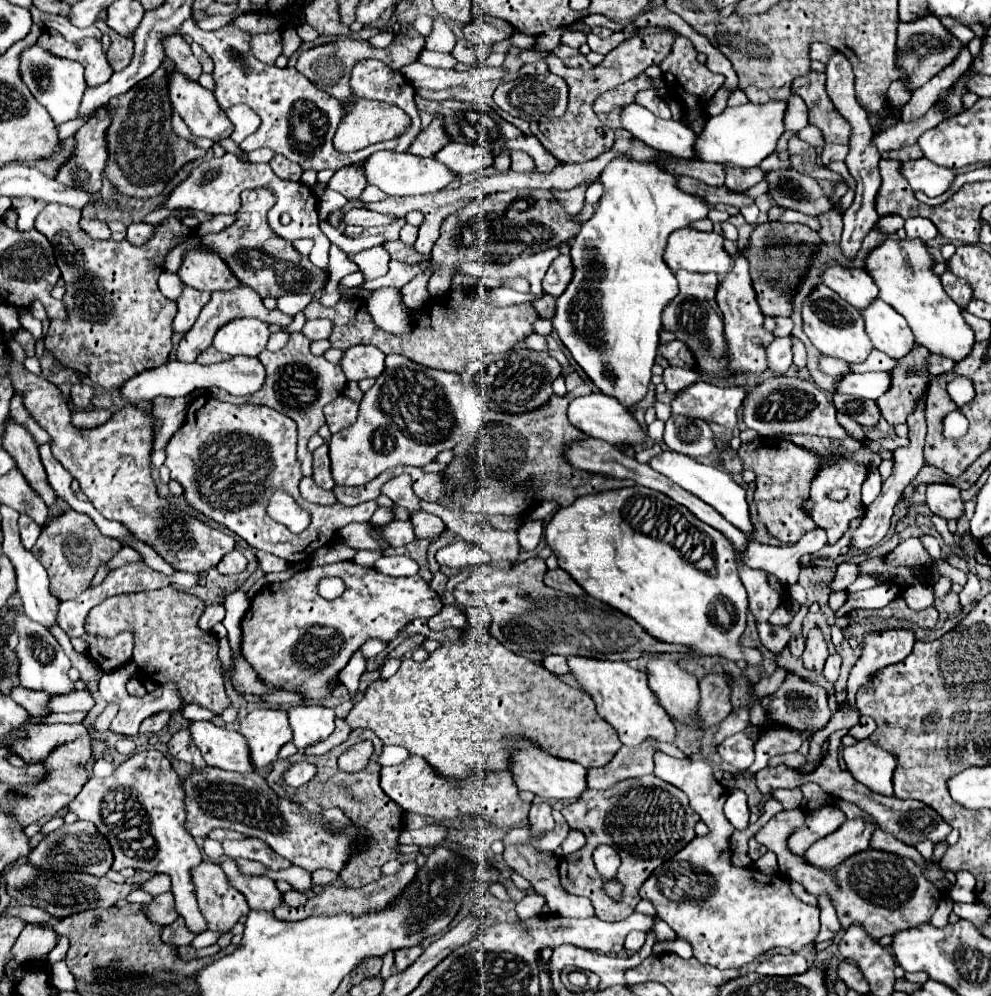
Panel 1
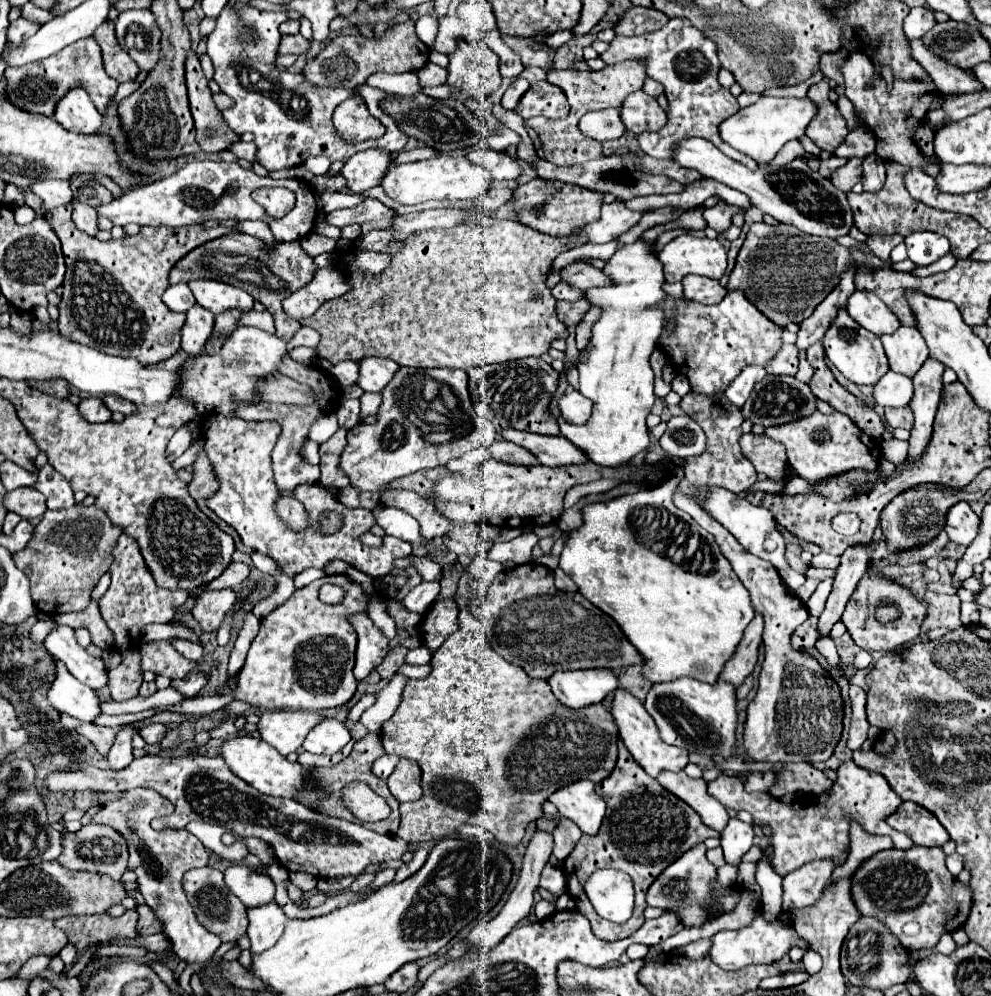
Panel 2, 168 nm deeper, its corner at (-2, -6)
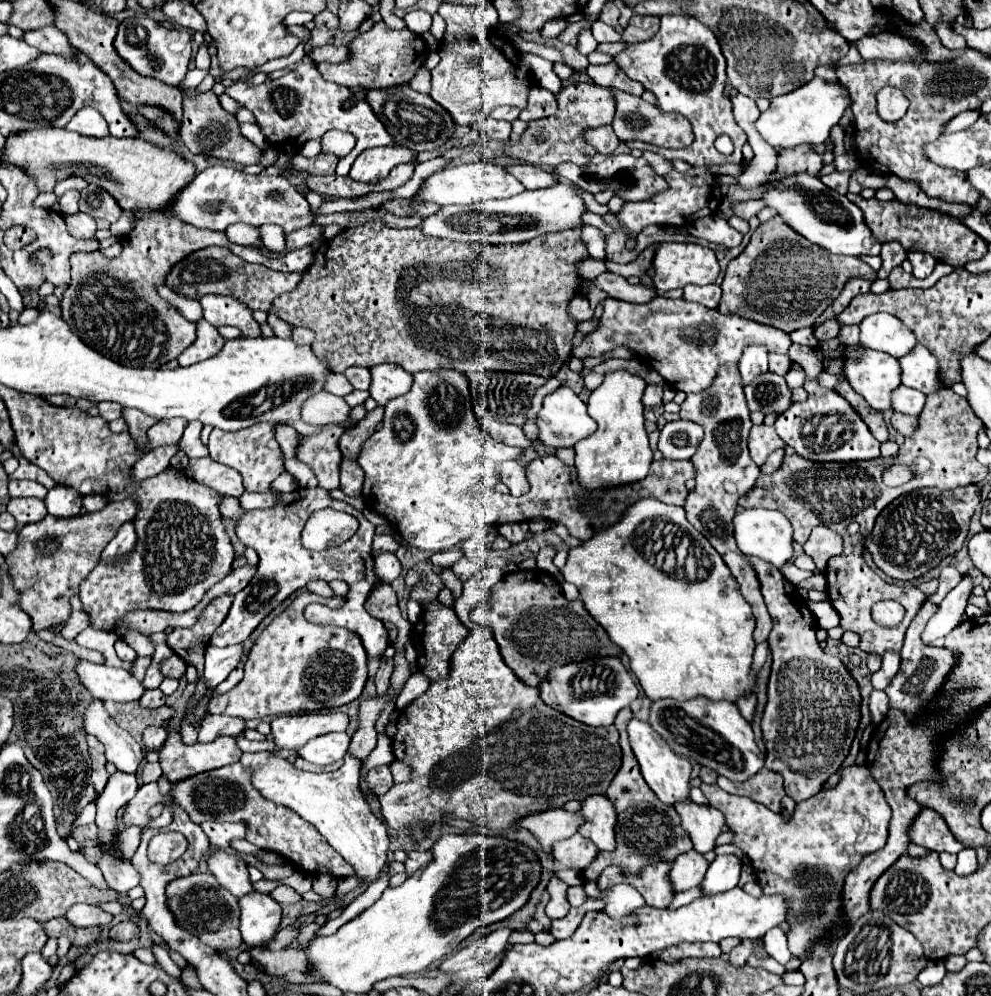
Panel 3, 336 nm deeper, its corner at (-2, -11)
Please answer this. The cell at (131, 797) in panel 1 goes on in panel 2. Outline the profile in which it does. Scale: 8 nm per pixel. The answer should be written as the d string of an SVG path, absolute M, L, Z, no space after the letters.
M134 788L128 790L122 800L106 804L92 820L108 824L128 838L130 846L128 870L136 872L140 894L144 896L144 902L152 908L156 918L162 922L162 934L172 942L172 950L180 960L186 960L188 964L200 964L202 970L206 970L212 968L210 964L212 956L222 942L220 938L216 938L216 934L208 934L208 930L196 924L196 916L192 914L192 906L180 882L186 870L208 864L208 852L204 844L186 830L166 830L166 832L152 830L150 822L158 816L172 814L172 810L174 806L168 798L156 794L150 788Z

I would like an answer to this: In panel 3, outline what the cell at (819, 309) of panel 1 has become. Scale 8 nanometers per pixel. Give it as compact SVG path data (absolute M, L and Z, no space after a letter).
M862 343L844 357L842 371L856 393L860 393L872 409L890 409L890 391L900 385L900 365L896 357L882 351L866 349Z

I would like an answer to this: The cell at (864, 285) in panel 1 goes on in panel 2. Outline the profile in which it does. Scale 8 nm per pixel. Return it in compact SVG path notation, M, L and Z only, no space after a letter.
M854 292L848 300L848 314L856 318L856 322L876 336L892 334L900 328L896 314L870 292Z

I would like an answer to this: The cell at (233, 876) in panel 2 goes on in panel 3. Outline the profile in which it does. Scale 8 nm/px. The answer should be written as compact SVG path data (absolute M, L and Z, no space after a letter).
M218 851L208 859L208 869L218 879L218 883L226 887L234 897L244 897L254 893L254 887L248 875L248 865L240 857Z

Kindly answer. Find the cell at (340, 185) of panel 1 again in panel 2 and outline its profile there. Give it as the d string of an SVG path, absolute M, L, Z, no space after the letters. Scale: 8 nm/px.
M370 148L364 152L356 152L342 168L342 176L348 182L352 192L364 192L382 182L392 162L392 154L386 150Z

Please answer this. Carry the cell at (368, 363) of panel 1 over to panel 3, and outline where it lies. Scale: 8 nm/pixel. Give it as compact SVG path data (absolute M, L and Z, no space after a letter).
M376 365L370 369L372 383L370 383L370 397L378 405L386 405L390 399L404 395L412 385L412 375L406 373L400 365Z

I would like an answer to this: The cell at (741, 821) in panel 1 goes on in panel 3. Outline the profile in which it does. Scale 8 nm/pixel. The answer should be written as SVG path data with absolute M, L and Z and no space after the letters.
M716 855L702 881L704 893L714 895L734 889L740 879L740 867L742 867L742 859L738 855Z

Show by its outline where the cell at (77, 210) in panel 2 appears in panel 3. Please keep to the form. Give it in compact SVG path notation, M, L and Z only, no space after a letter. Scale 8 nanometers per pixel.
M68 191L60 197L60 211L64 215L74 215L78 213L78 199L80 199L80 191Z

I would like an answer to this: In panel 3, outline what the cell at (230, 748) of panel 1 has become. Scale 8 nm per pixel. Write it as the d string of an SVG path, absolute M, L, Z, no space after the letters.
M274 751L244 753L242 765L252 771L252 785L268 801L290 807L302 819L312 823L322 837L356 869L356 875L368 883L374 881L386 865L386 851L390 849L388 829L376 819L364 801L360 789L360 761L346 753L344 765L330 773L308 773L300 771L288 759L276 755Z

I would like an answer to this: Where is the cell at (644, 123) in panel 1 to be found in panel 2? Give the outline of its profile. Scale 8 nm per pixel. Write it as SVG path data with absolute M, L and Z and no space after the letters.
M690 138L678 144L676 148L676 160L684 168L698 170L702 176L724 182L740 192L744 192L752 206L762 210L764 214L774 216L782 224L792 224L804 234L824 236L824 238L838 238L850 232L854 226L854 214L848 204L848 198L844 192L834 188L834 184L828 178L822 178L818 172L810 170L806 160L796 158L790 164L782 168L774 166L760 166L756 170L750 170L742 166L740 162L724 156L712 142L702 138Z

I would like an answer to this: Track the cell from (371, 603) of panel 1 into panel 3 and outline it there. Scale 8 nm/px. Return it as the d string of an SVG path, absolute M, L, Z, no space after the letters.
M304 591L298 595L290 607L286 607L256 639L252 649L248 651L248 659L244 663L244 677L242 681L232 687L228 693L216 695L208 699L208 713L210 715L230 715L230 717L242 717L242 719L266 719L266 717L278 717L278 715L296 715L296 713L312 713L312 711L324 711L324 709L336 709L342 707L362 695L364 683L366 683L366 655L364 651L358 651L358 635L348 633L340 627L328 627L328 625L312 625L304 619L304 607L308 603L322 603L326 607L342 607L346 603L346 597L334 595L334 597L320 597L316 593Z

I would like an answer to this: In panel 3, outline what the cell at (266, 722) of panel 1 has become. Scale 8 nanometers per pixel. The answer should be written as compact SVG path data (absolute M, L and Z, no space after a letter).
M308 713L308 715L280 715L272 719L272 737L276 749L298 751L304 743L318 735L332 731L344 731L348 727L348 715L344 713Z

